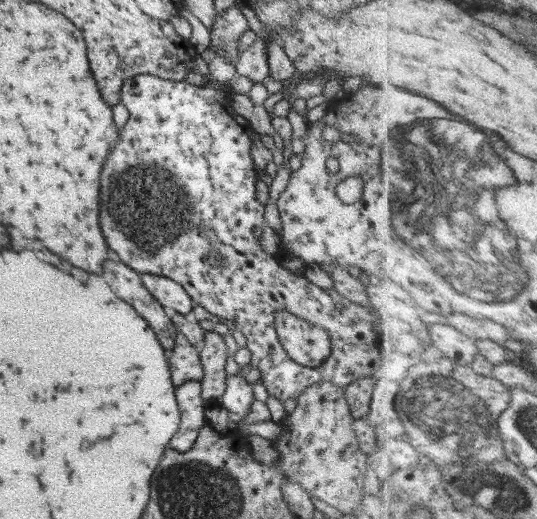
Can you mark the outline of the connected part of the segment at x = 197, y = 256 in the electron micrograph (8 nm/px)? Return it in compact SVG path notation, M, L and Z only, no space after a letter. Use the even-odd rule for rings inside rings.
M149 74L134 75L123 80L120 94L120 102L127 107L129 118L123 129L120 130L119 141L115 142L115 147L111 149L111 155L107 157L107 163L105 163L103 171L101 171L101 191L99 191L99 199L101 199L101 203L99 203L99 225L101 225L103 237L107 239L107 245L119 255L119 259L139 275L149 273L151 275L168 277L176 281L179 285L183 286L183 289L185 289L196 305L201 305L209 313L217 315L223 321L234 321L236 329L241 331L245 336L247 350L252 353L250 364L260 371L260 381L266 387L268 393L274 395L281 403L286 399L296 400L308 385L319 380L330 381L338 386L346 387L356 379L379 375L381 368L380 341L385 337L385 333L375 327L373 310L349 301L337 290L320 289L317 285L313 285L304 275L291 273L291 271L285 269L283 264L273 254L267 254L261 248L260 239L253 235L255 227L264 228L266 226L264 223L265 206L257 200L255 195L255 183L257 183L260 176L251 158L251 133L249 133L251 125L245 117L239 115L233 109L232 94L212 88L211 85L204 85L203 87L195 86L187 84L184 80L176 82ZM286 309L297 317L308 321L311 325L322 327L330 333L331 355L318 368L299 365L287 355L287 352L281 346L276 327L274 326L275 312L286 311Z

